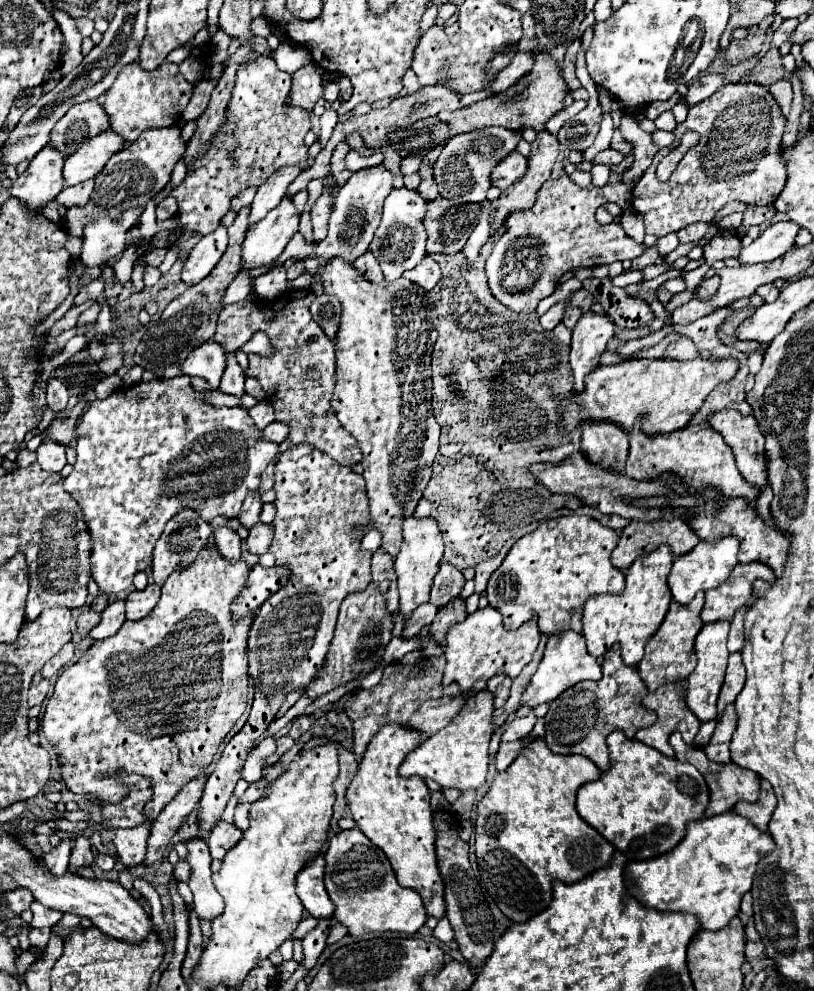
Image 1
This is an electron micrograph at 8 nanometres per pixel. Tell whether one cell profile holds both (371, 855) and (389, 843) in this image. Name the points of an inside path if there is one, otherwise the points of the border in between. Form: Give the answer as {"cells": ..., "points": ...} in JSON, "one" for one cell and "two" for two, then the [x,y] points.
{"cells":"two","points":[[357,827],[376,847],[382,849],[396,874],[398,883],[402,887],[413,889],[420,894],[427,914]]}

